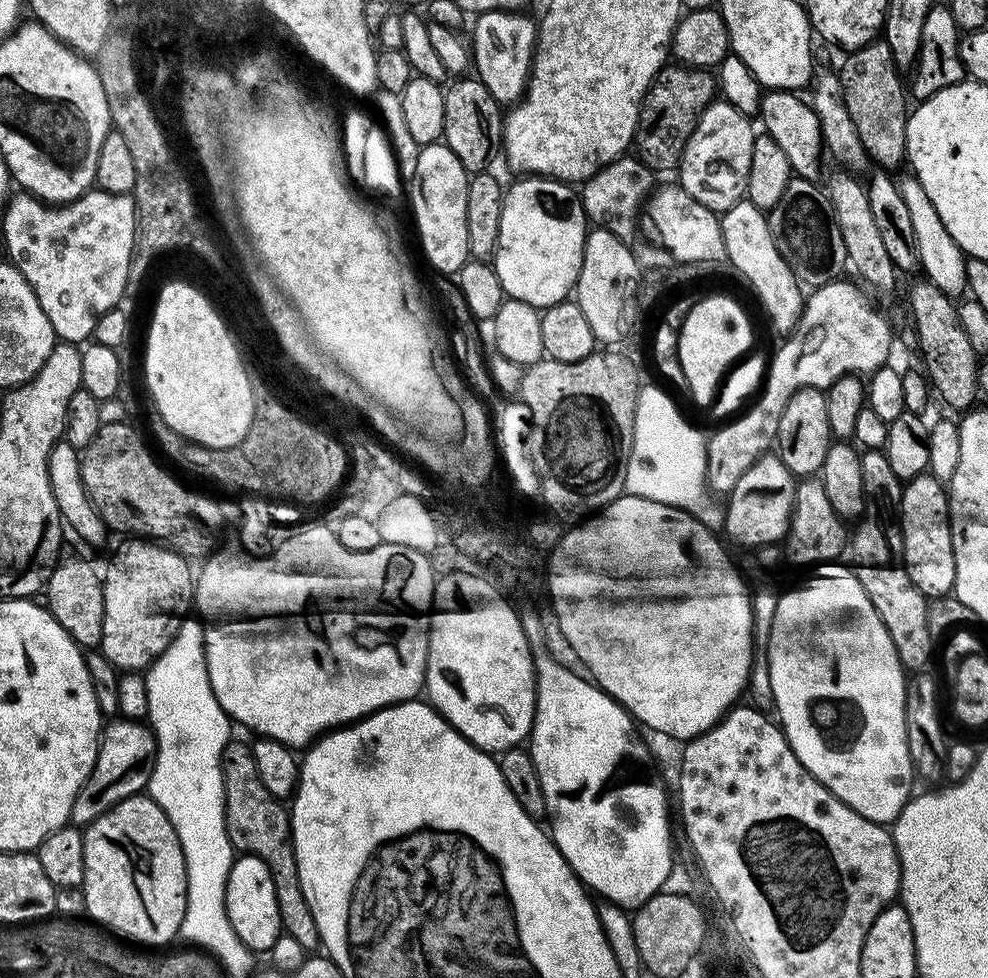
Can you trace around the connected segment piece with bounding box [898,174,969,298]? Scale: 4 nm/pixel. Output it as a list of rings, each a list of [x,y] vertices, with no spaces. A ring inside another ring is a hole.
[[[907,175],[902,178],[899,177],[898,183],[902,194],[902,202],[906,202],[906,207],[910,209],[914,236],[918,238],[920,268],[923,275],[946,295],[953,298],[963,297],[965,295],[963,292],[966,292],[969,287],[966,253],[957,246],[954,238],[950,238],[950,230],[946,230],[946,226],[942,226],[942,218],[938,218],[938,210],[934,210],[934,202],[930,202],[926,190],[922,190],[922,186],[916,181],[915,175]]]

